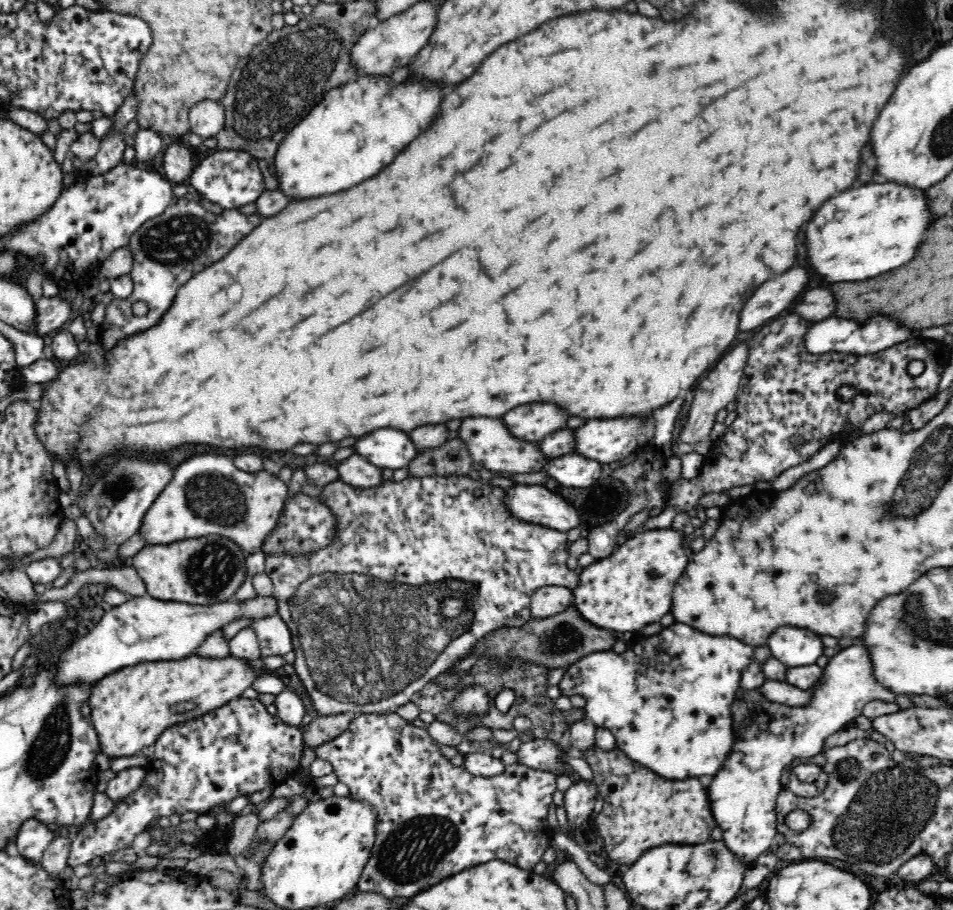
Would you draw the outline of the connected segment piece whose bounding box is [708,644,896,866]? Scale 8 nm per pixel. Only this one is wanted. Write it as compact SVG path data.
M864 644L851 645L837 649L836 654L830 658L830 662L826 665L822 672L823 678L812 689L810 689L811 692L813 692L813 697L808 707L790 707L784 704L772 703L768 701L759 701L754 704L749 704L748 709L750 715L746 720L747 725L741 728L737 723L734 723L735 744L733 745L729 758L724 761L724 764L722 764L722 770L720 770L720 772L716 772L716 776L714 776L714 780L712 780L710 788L708 788L708 790L710 790L712 812L714 814L714 818L716 818L715 822L717 823L717 827L722 829L722 840L724 841L726 847L728 847L728 849L730 849L734 855L738 855L738 857L740 857L740 861L742 861L742 863L744 863L746 866L749 866L758 856L760 856L760 854L762 854L762 852L768 851L771 846L775 844L774 836L776 836L776 824L778 824L775 811L776 801L779 792L785 787L785 772L788 770L788 768L798 761L805 761L805 759L819 754L823 748L827 736L834 734L834 732L840 730L840 728L846 728L852 725L855 719L862 715L863 708L870 701L880 700L887 703L896 703L896 695L890 690L887 690L884 686L881 686L874 677L874 669L872 669L870 653L868 653L868 649L866 649L866 645Z

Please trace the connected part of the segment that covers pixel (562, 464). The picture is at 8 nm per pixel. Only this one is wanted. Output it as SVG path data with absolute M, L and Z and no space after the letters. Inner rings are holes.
M576 452L546 462L545 472L558 484L572 488L588 488L602 478L602 463Z

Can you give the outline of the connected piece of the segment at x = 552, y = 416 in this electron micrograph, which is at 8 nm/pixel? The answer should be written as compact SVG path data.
M534 402L518 406L501 418L512 435L535 443L554 430L562 429L569 419L566 410L552 402Z

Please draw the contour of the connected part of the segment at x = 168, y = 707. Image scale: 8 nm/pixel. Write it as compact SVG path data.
M194 652L178 660L156 662L139 662L134 666L125 666L115 670L114 674L100 679L89 697L91 724L99 737L101 751L109 758L139 755L149 752L154 742L162 736L162 731L174 723L189 721L204 716L210 710L225 706L230 700L240 697L258 678L258 663L246 662L244 659L230 655L222 658L202 657Z

